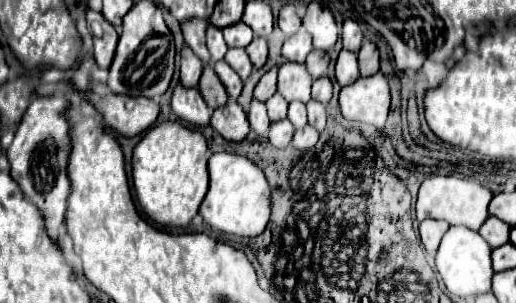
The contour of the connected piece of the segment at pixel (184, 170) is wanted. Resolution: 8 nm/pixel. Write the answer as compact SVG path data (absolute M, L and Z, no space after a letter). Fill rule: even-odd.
M162 122L146 132L132 152L132 182L144 216L158 228L186 228L208 190L206 138L180 122Z

